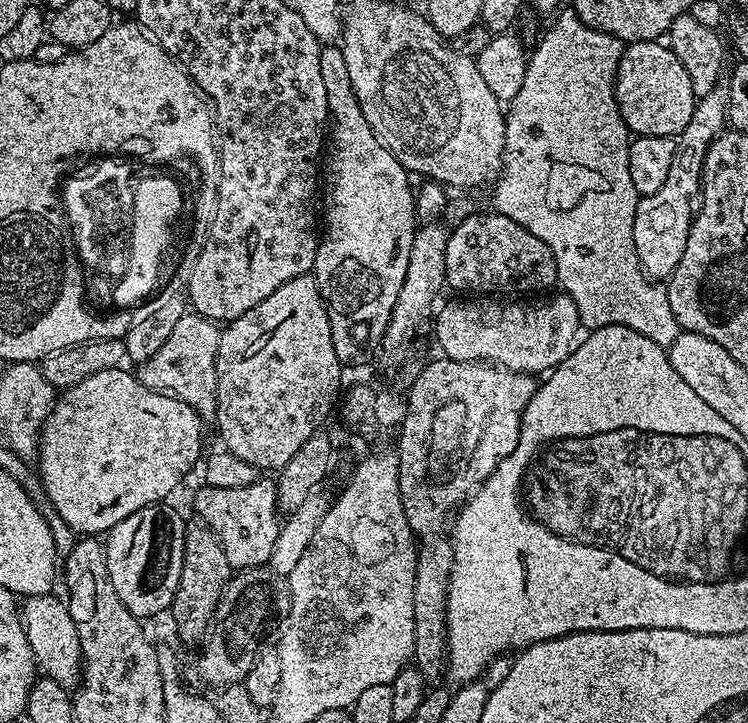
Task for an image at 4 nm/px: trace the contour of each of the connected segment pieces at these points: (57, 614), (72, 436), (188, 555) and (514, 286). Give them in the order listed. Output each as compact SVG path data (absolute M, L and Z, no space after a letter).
M56 594L46 596L30 596L23 601L22 619L24 633L36 655L37 669L43 675L58 682L69 690L75 689L82 679L84 655L78 642L78 630L74 626L74 618L70 618L70 610L63 599Z
M123 367L102 370L102 374L90 374L83 382L78 382L78 386L63 389L57 395L56 403L44 420L44 426L40 432L40 446L38 449L38 461L40 460L40 472L38 468L38 480L44 483L44 492L48 495L48 500L52 503L54 511L60 515L60 520L68 528L80 532L76 534L107 534L118 522L130 518L138 510L142 510L151 504L158 504L169 499L168 495L180 484L180 479L191 470L201 459L200 456L200 427L202 421L198 413L180 401L178 397L169 396L166 393L155 392L139 383L137 377L130 371L124 372Z
M203 522L189 523L184 530L184 549L182 550L182 574L178 578L178 590L172 599L170 617L176 623L176 632L185 640L192 644L203 641L210 625L213 623L216 609L220 606L220 595L222 590L228 585L228 579L234 574L234 569L230 562L226 562L226 550L222 550L222 542L219 540Z
M495 210L485 216L468 216L449 231L444 278L447 287L457 288L460 294L540 294L557 283L550 246Z

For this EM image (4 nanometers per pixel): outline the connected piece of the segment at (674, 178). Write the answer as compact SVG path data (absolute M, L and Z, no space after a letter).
M721 82L710 90L710 94L699 97L694 106L694 114L690 122L686 122L686 130L682 130L679 136L675 137L676 149L674 159L670 162L670 171L666 173L666 182L662 182L659 190L654 190L654 194L640 197L636 213L634 214L634 250L640 259L642 270L647 274L648 279L657 282L667 281L672 275L672 271L682 262L682 250L686 250L686 238L690 238L690 226L692 219L696 216L698 201L702 195L702 185L704 183L704 159L720 133L725 131L727 122L730 120L730 88L727 83Z

